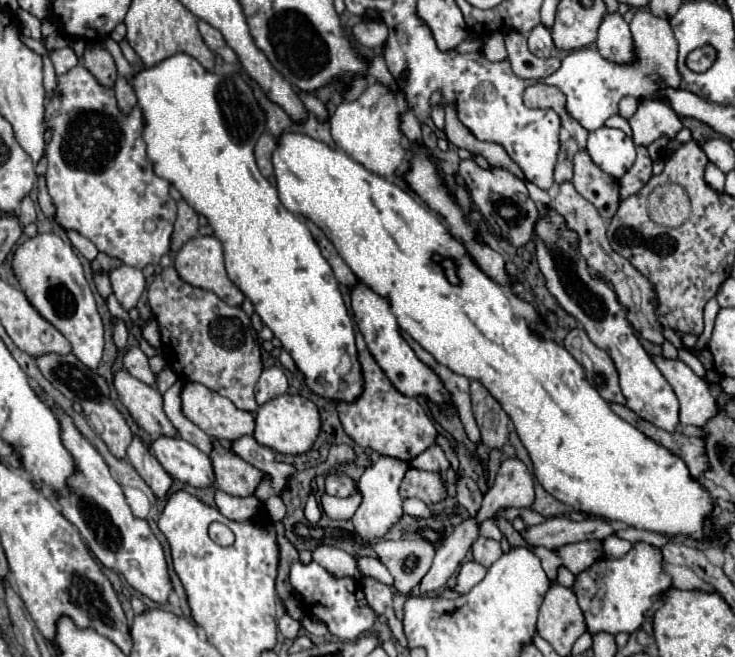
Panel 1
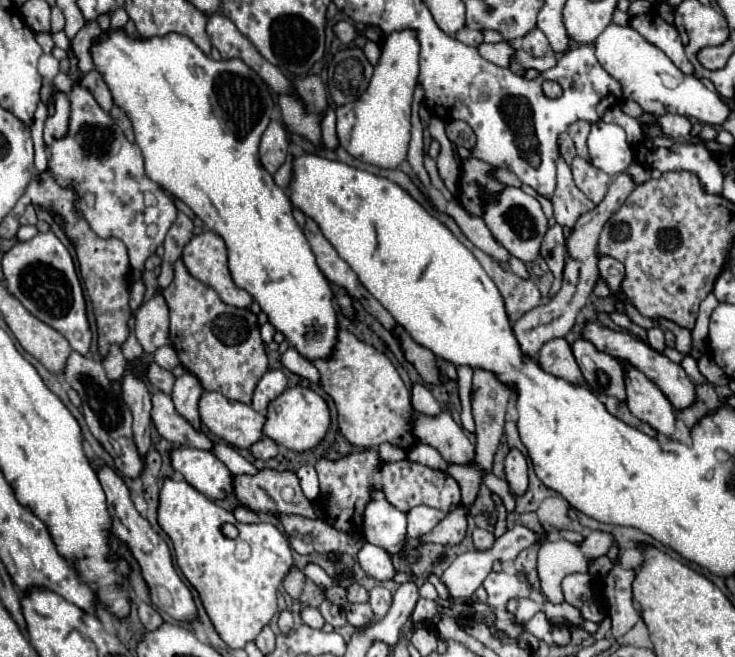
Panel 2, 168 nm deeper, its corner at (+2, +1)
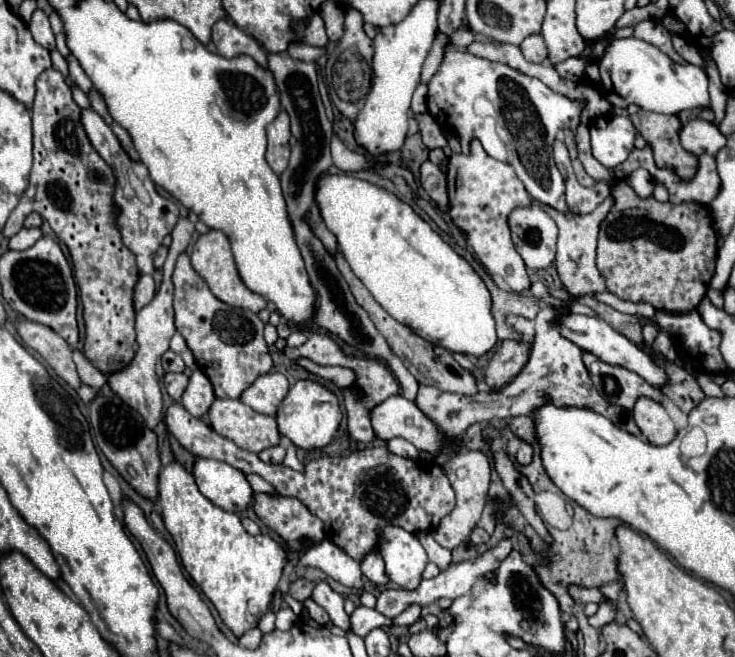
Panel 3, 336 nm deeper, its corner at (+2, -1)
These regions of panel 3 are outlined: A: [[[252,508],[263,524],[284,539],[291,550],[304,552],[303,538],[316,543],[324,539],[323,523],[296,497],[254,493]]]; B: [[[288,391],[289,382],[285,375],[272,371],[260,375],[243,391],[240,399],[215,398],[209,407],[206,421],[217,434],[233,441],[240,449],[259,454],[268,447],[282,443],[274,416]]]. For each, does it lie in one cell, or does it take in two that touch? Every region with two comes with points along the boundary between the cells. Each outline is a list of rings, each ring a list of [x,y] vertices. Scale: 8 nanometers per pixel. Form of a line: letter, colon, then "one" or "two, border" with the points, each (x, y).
A: one
B: two, border (239, 399), (254, 410), (273, 416)

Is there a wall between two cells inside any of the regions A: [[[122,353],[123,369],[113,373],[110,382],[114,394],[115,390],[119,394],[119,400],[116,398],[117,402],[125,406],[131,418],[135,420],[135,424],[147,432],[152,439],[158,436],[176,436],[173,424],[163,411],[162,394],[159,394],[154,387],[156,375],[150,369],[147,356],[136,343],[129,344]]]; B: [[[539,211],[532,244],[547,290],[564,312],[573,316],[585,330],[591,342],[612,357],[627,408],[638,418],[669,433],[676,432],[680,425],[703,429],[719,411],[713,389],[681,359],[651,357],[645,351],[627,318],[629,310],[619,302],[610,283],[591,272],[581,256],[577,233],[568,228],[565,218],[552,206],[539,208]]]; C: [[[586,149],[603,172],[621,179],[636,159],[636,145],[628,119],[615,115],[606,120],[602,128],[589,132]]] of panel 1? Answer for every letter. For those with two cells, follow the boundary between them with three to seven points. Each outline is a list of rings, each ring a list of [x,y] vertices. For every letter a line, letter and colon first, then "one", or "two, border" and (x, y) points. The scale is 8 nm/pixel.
A: two, border (123, 369), (126, 369), (148, 385), (153, 386)
B: two, border (652, 357), (652, 361), (676, 395), (679, 405), (678, 419), (680, 424)
C: two, border (603, 125), (621, 129), (631, 137)

